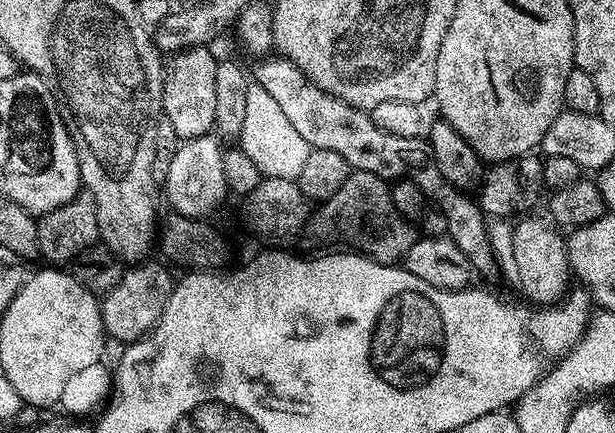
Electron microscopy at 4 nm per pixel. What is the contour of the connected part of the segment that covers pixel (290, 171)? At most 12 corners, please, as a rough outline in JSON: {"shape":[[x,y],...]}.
{"shape":[[257,83],[246,99],[241,149],[264,177],[295,180],[305,138]]}

